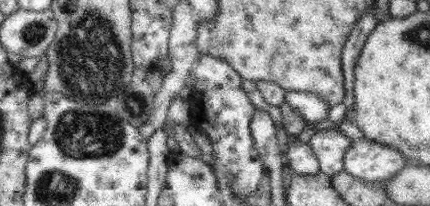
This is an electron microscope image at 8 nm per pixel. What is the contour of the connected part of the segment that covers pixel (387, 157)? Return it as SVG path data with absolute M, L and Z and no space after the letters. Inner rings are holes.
M365 138L352 139L343 157L346 174L366 182L385 181L406 165L400 151L382 146Z

